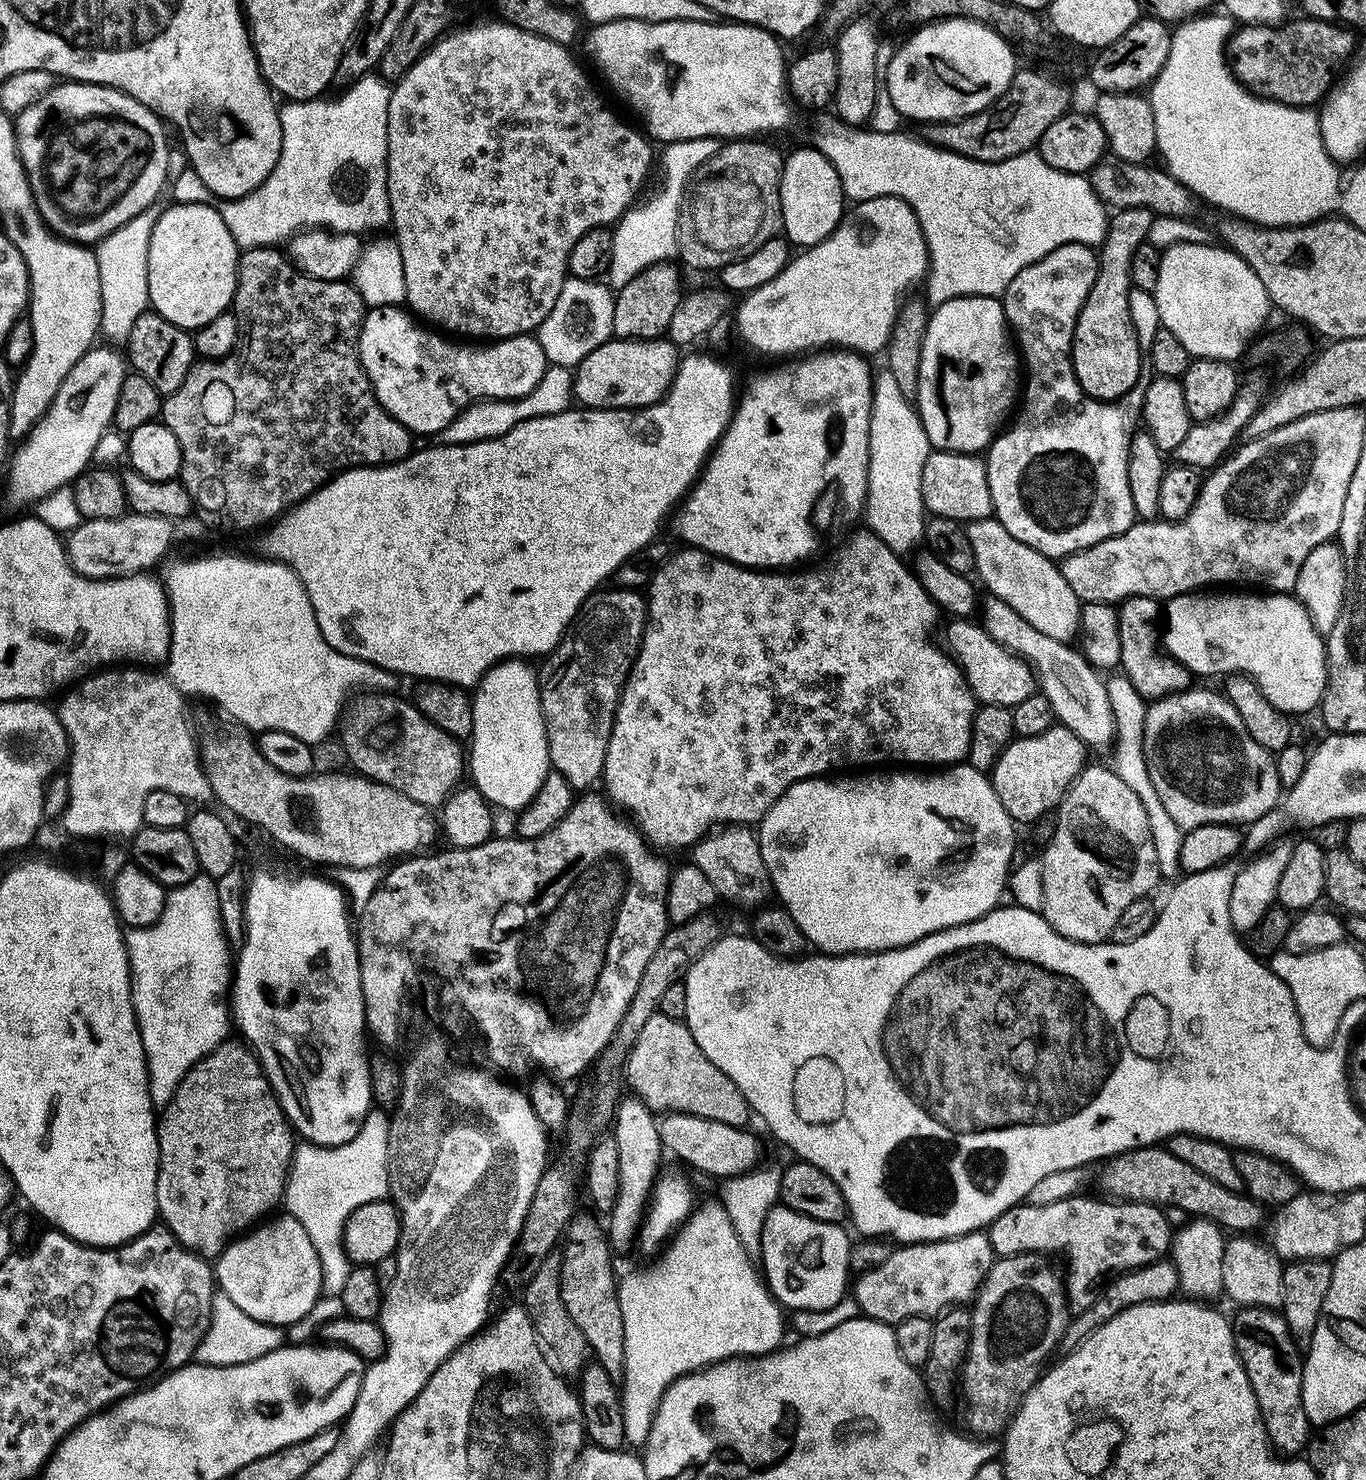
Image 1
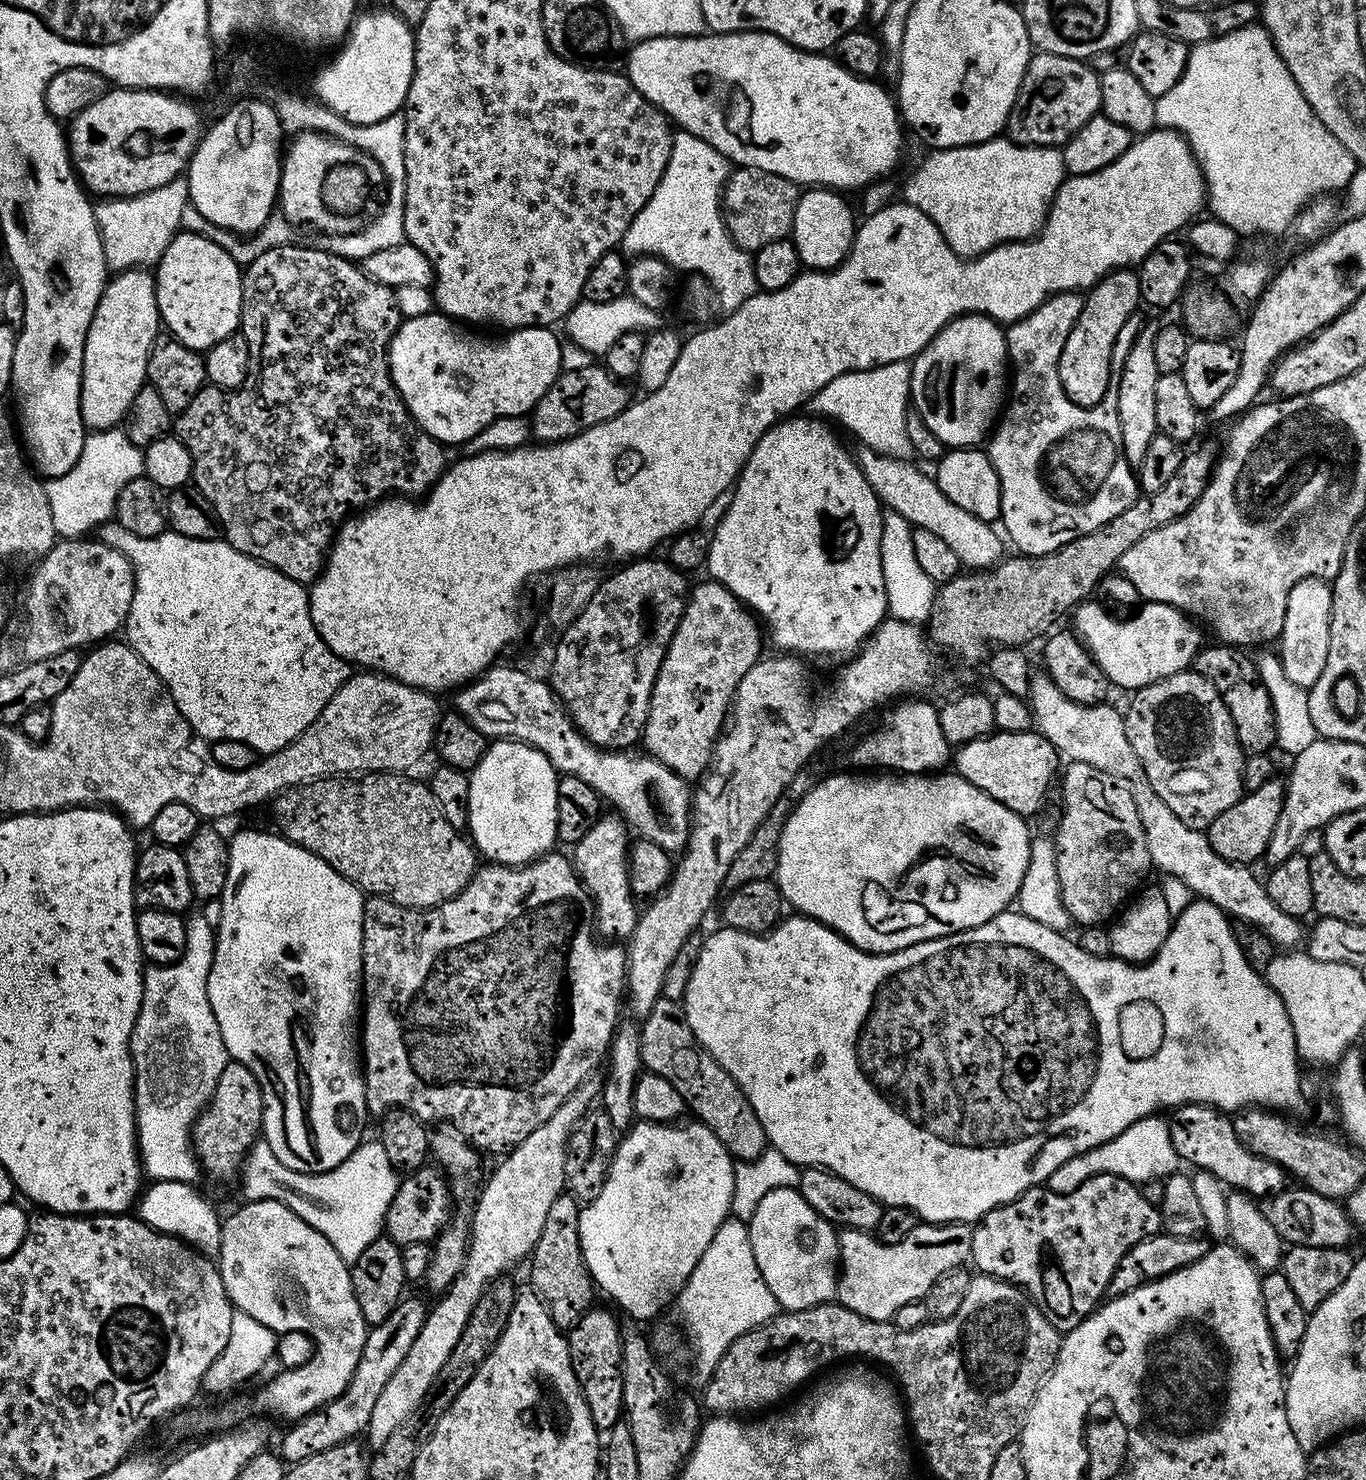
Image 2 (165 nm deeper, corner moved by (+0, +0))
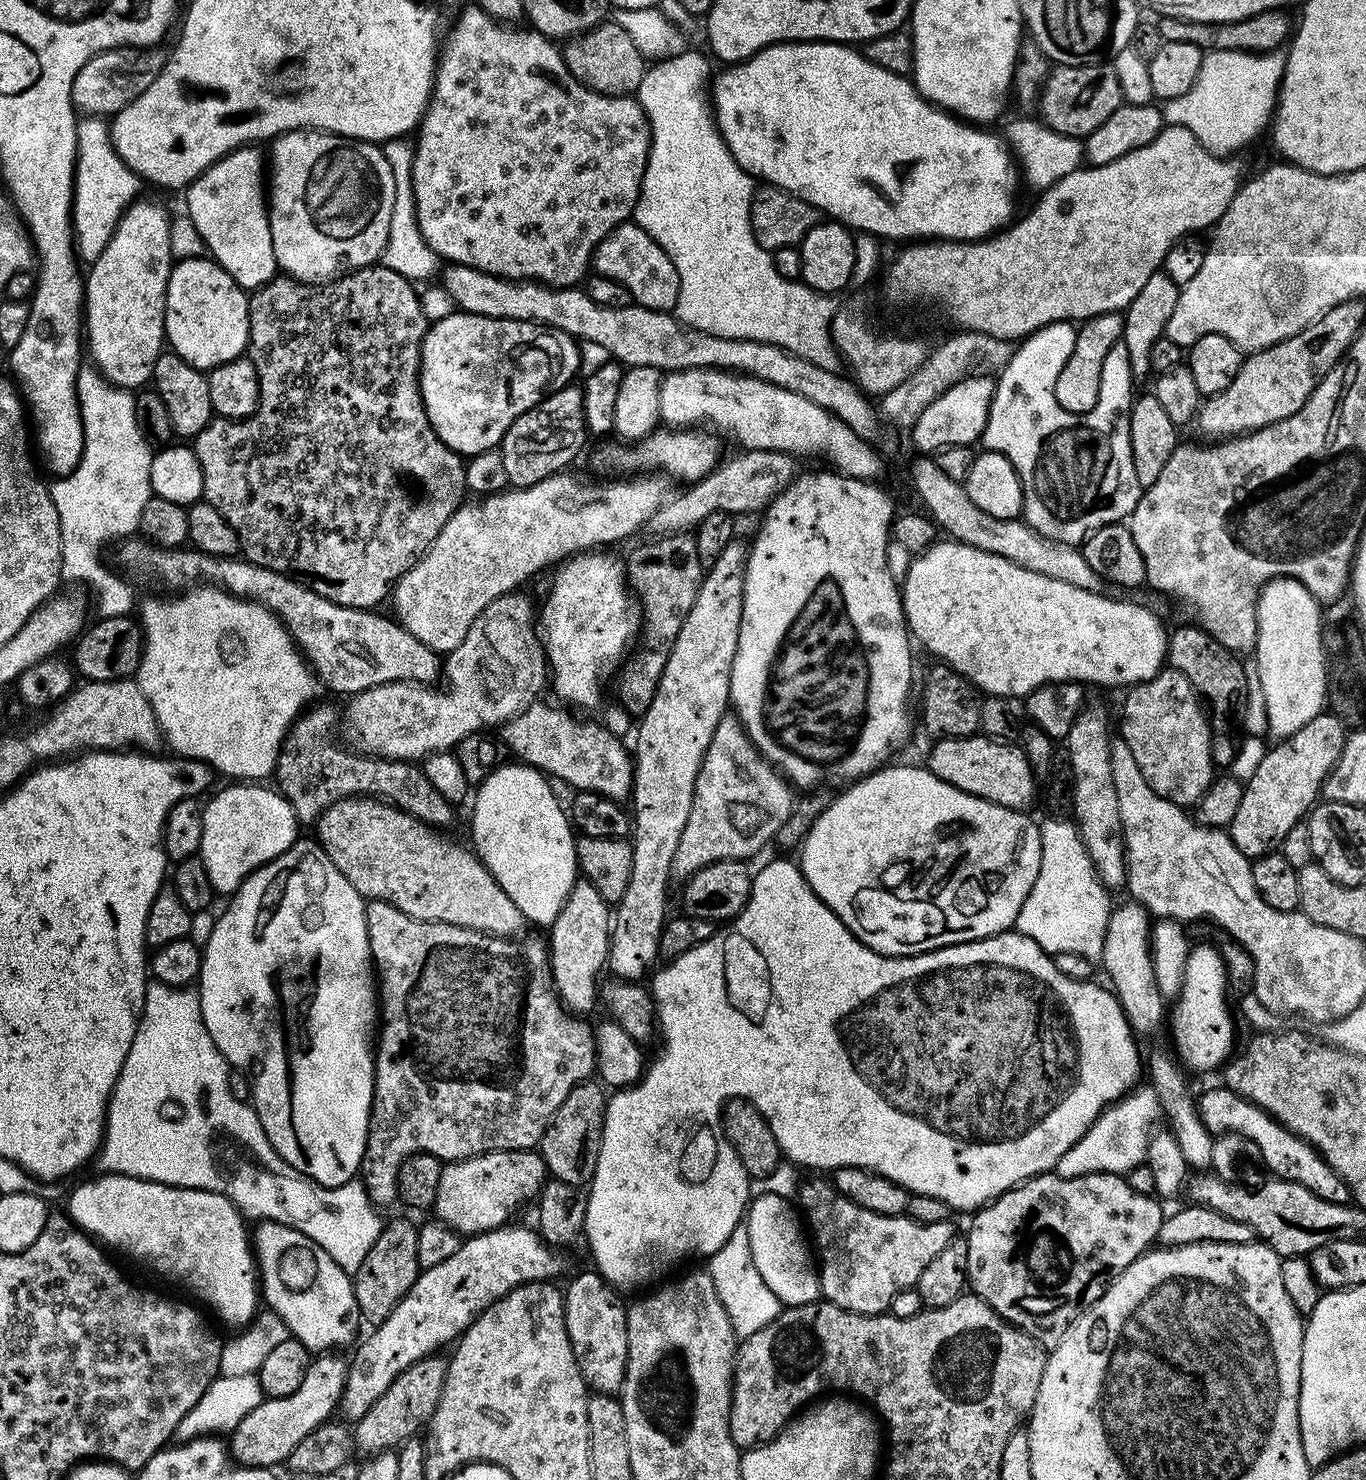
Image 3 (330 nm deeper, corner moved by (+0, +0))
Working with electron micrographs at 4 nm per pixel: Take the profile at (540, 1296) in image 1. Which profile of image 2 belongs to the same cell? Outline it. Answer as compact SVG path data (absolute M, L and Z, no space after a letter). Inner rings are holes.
M561 1194L554 1198L550 1211L546 1214L542 1234L530 1257L532 1269L529 1270L528 1276L532 1279L531 1291L539 1296L548 1308L550 1318L561 1330L575 1326L594 1304L592 1276L588 1272L578 1238L580 1210L581 1205L570 1194Z

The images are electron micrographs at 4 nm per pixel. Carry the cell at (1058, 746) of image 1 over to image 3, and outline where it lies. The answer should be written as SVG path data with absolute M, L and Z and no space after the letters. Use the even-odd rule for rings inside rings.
M983 734L953 740L936 740L926 766L942 782L950 782L958 790L1003 808L1028 810L1036 796L1038 779L1032 772L1023 747L1012 742L990 740Z

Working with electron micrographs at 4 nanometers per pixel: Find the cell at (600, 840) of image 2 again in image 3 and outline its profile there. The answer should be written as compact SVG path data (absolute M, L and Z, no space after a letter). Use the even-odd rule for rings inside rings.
M580 878L570 890L558 918L550 925L552 983L561 1004L573 1014L588 1014L584 1012L590 1011L598 1004L598 981L601 979L600 971L605 971L608 962L612 918L613 913L602 898L602 894L598 894L598 890L591 882Z

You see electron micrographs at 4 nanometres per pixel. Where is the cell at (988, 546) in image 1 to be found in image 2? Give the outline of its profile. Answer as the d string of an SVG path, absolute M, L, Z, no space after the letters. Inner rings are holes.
M865 446L857 447L857 449L854 452L856 463L860 465L866 482L870 482L876 497L880 499L885 509L902 514L902 518L906 518L908 523L915 527L939 534L954 550L954 554L958 554L960 563L965 569L990 568L994 562L1001 559L1001 533L999 531L996 533L992 529L995 527L989 521L974 518L974 514L966 514L962 506L954 506L954 502L950 502L946 494L942 494L942 490L929 473L927 476L922 469L908 464L912 462L907 459L882 456L873 448Z

